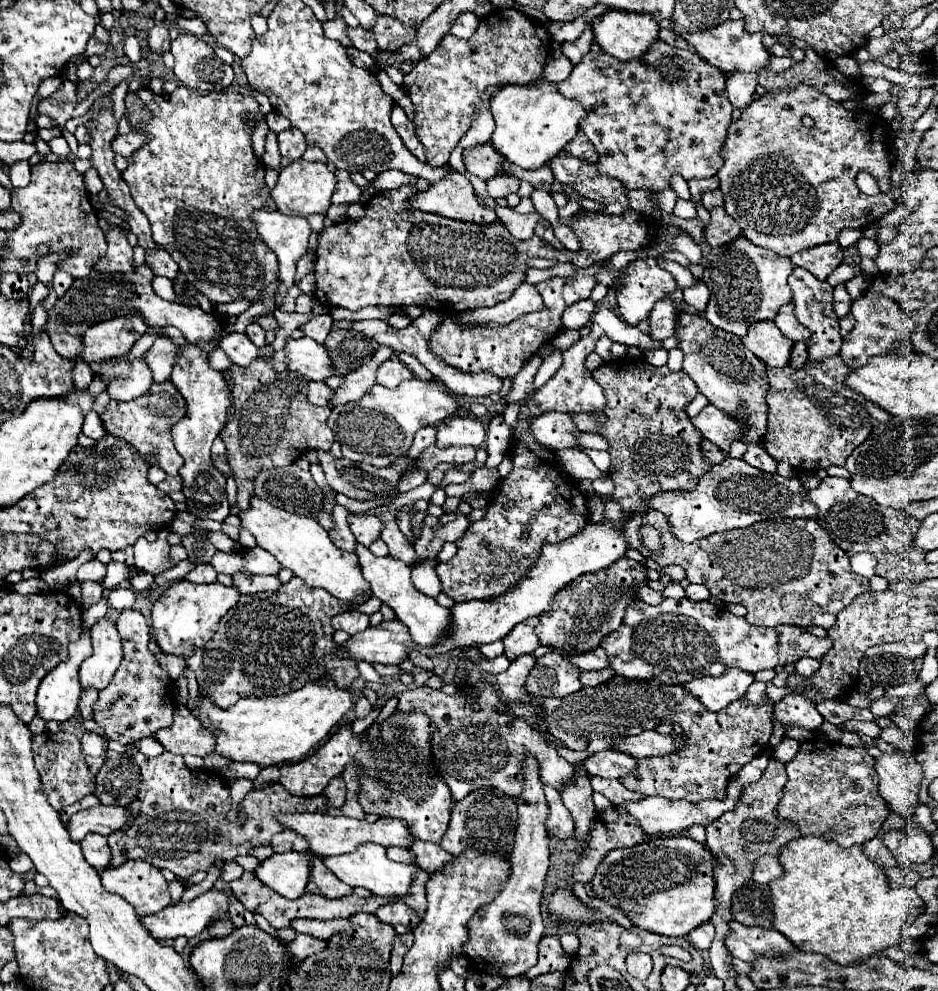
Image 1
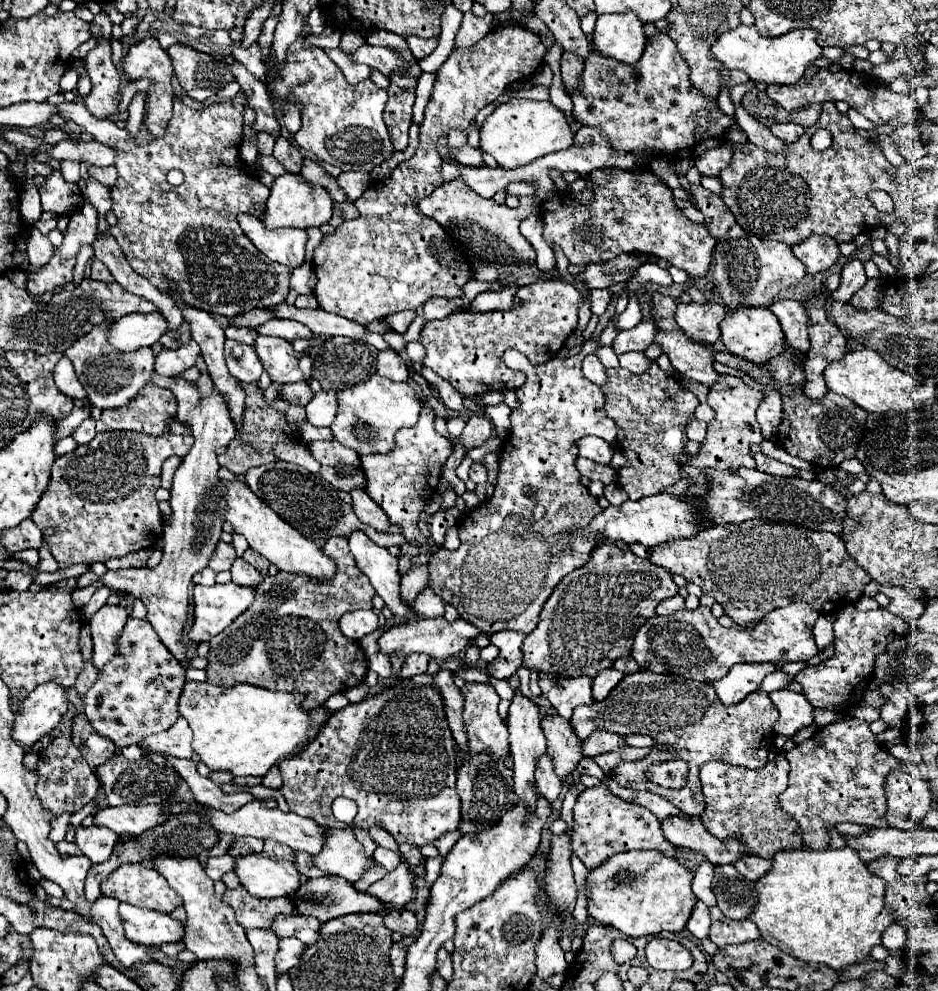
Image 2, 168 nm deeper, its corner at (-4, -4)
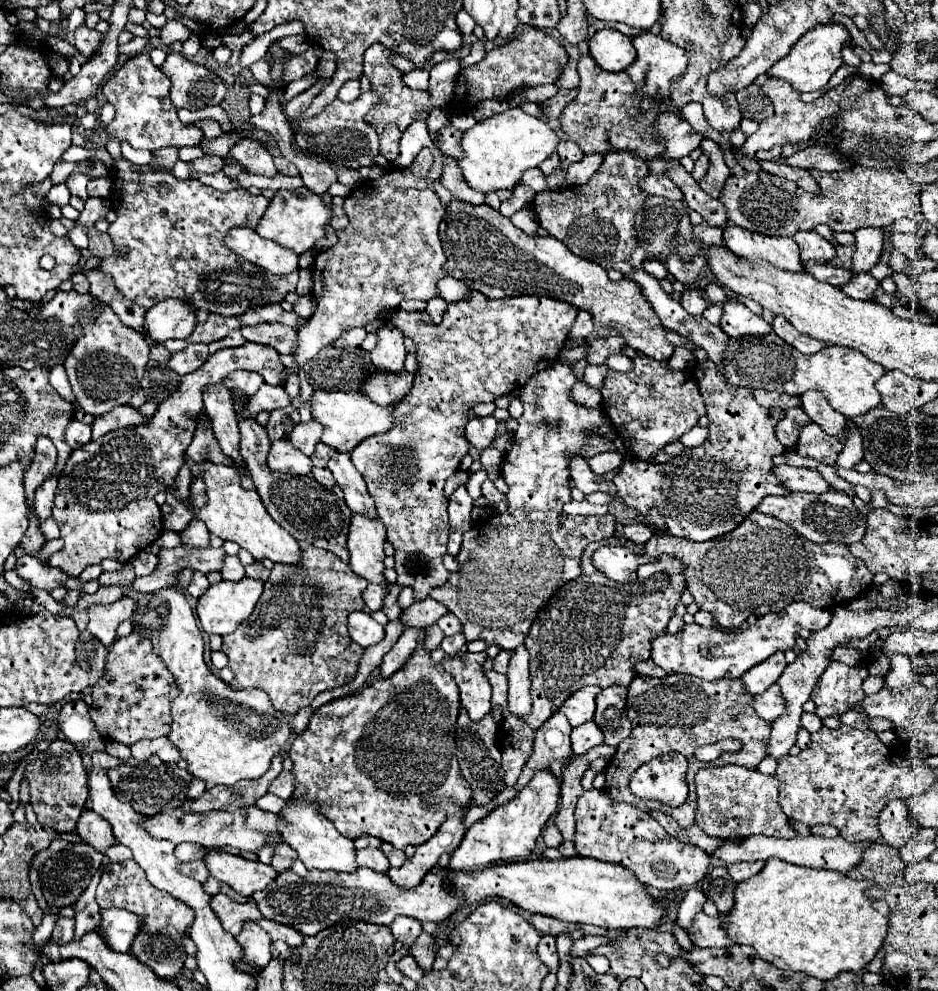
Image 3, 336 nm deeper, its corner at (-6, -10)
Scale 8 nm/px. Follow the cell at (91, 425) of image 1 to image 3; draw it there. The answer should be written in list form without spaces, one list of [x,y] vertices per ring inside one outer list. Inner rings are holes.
[[[71,420],[69,426],[65,428],[65,440],[71,448],[79,448],[83,444],[87,444],[91,440],[91,426],[79,422],[79,420]]]

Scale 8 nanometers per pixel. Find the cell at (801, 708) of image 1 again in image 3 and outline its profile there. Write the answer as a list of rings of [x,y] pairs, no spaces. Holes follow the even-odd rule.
[[[773,684],[769,690],[765,690],[763,694],[755,694],[753,696],[753,710],[757,712],[757,716],[761,716],[767,722],[777,720],[777,716],[781,716],[781,712],[785,710],[785,702],[781,700],[781,692],[779,686]]]

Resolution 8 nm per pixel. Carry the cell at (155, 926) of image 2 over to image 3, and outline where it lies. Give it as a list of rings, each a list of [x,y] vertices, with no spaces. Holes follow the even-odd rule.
[[[121,908],[101,910],[103,940],[115,952],[129,952],[133,944],[133,936],[137,936],[139,928],[141,928],[141,920],[137,920],[137,916],[133,916],[131,912],[125,912]]]

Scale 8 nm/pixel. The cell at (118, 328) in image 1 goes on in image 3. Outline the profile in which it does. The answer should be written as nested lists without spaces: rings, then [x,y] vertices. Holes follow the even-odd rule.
[[[169,298],[145,314],[145,338],[151,342],[165,342],[169,338],[187,338],[197,324],[197,310],[187,300]]]

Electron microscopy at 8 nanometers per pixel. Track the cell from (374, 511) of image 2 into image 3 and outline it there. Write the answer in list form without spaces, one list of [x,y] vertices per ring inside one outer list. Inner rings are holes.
[[[337,452],[329,462],[327,462],[329,470],[335,476],[335,482],[341,486],[343,494],[345,494],[345,502],[353,512],[361,512],[361,514],[369,514],[375,518],[375,508],[373,508],[373,498],[367,492],[365,480],[363,476],[355,470],[351,456],[347,452]]]

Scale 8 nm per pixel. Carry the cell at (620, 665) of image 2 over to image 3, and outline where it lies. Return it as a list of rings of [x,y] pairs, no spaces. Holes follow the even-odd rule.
[[[647,660],[647,662],[641,662],[637,664],[637,672],[641,676],[655,676],[655,678],[665,678],[669,672],[665,672],[663,668],[659,668],[657,664],[653,664],[653,660]]]

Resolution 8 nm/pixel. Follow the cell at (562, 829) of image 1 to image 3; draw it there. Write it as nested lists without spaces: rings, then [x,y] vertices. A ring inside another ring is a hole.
[[[563,714],[551,716],[537,732],[533,740],[533,754],[525,762],[519,776],[519,786],[526,786],[537,768],[549,768],[551,760],[567,760],[573,750],[569,742],[571,726]]]

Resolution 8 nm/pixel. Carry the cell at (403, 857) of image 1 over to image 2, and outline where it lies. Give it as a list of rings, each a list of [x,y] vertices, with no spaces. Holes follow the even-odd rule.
[[[377,848],[375,852],[375,860],[385,868],[385,870],[395,870],[399,864],[401,864],[401,856],[393,850],[387,850],[387,848]]]

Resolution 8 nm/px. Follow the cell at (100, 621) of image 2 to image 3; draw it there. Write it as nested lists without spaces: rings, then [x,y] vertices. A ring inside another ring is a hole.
[[[123,596],[121,600],[107,604],[107,606],[91,606],[87,610],[89,624],[87,630],[97,636],[105,646],[111,646],[115,642],[115,632],[121,622],[131,618],[135,608],[135,600],[131,596]]]

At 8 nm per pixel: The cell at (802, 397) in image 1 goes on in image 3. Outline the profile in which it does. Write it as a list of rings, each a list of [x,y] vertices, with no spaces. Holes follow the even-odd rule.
[[[807,424],[801,430],[795,452],[799,456],[833,466],[837,460],[837,454],[843,450],[843,446],[845,446],[843,440],[833,440],[833,436],[825,436],[825,432],[821,432],[821,428],[817,428],[817,424]]]

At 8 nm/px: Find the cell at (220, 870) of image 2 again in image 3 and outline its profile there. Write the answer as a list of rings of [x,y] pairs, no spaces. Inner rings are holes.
[[[193,860],[193,862],[179,864],[179,872],[185,874],[185,876],[191,876],[197,882],[205,882],[209,878],[209,870],[205,868],[203,860]]]

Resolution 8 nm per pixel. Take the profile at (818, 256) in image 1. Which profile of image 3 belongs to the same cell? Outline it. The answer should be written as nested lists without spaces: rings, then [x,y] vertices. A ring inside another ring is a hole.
[[[811,230],[811,232],[797,232],[793,236],[793,240],[799,246],[801,260],[809,260],[809,258],[833,260],[835,258],[835,246],[829,240],[825,240],[823,236],[819,236],[815,230]]]

